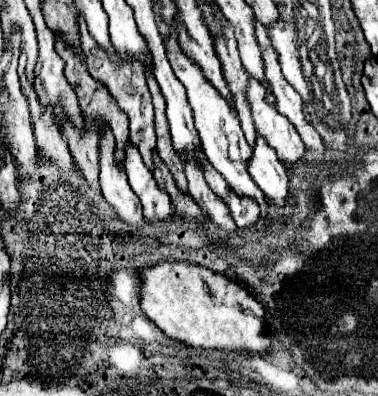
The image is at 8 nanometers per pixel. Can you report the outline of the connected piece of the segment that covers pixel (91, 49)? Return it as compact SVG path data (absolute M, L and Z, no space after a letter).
M78 19L80 25L80 35L82 35L82 47L84 47L84 55L86 55L86 65L90 75L104 83L110 91L110 95L116 99L118 107L128 115L130 119L130 143L136 145L136 149L140 151L144 165L154 171L154 151L156 151L156 131L154 131L154 109L152 109L152 101L150 101L150 91L146 85L146 77L144 77L144 69L140 67L140 63L122 63L120 67L112 65L106 57L106 53L98 47L98 43L88 35L86 27L84 27L84 19Z

